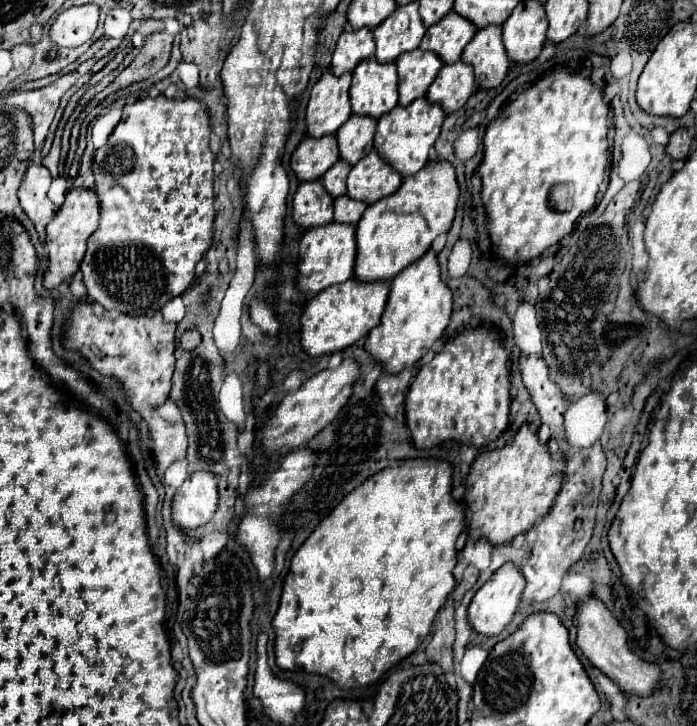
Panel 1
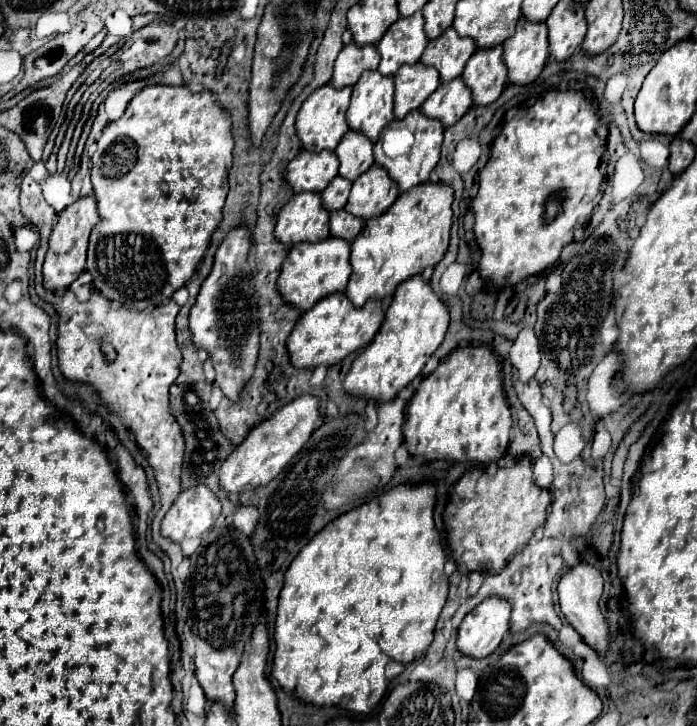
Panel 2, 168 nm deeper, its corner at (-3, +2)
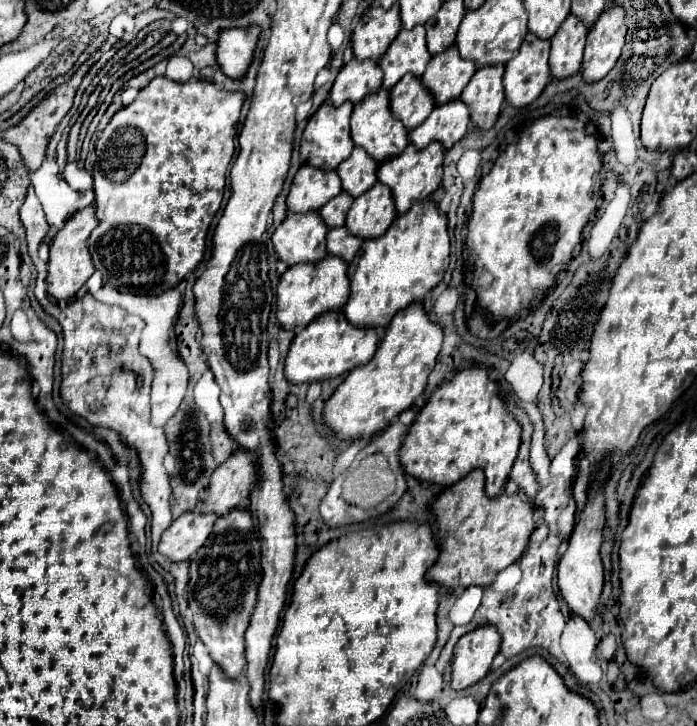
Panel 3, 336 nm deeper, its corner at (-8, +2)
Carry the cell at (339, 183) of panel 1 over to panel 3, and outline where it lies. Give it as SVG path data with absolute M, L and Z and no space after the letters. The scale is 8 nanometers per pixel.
M342 191L342 193L336 195L334 199L330 199L318 213L320 213L320 217L324 219L324 223L326 223L328 227L344 225L344 221L346 221L346 213L348 213L352 201L354 201L354 199L352 199L346 191Z

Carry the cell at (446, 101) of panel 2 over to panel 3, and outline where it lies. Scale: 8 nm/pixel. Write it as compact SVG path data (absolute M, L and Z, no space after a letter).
M454 99L452 103L444 103L444 107L436 107L422 125L410 131L410 139L414 147L426 147L430 141L440 141L444 149L450 149L468 133L468 125L468 105L460 99Z

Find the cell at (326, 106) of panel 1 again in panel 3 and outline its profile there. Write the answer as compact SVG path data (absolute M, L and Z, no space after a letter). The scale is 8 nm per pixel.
M326 101L308 119L308 125L306 125L304 133L302 133L302 145L300 145L300 155L302 155L306 165L334 169L338 163L342 163L352 153L354 143L352 143L350 125L348 125L352 109L354 109L354 103L342 103L340 107L334 107L330 101Z

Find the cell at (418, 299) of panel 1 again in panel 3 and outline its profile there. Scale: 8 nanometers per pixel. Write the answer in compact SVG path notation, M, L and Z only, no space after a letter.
M410 303L406 309L396 313L374 353L374 359L360 367L354 367L326 403L324 421L328 423L328 427L342 439L368 439L384 429L424 391L442 341L442 325L426 313L422 303Z

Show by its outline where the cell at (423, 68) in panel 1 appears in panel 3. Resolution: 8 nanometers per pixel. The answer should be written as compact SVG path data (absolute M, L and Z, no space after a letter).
M404 75L404 79L390 89L392 113L406 129L418 127L430 115L434 105L432 95L424 91L424 83L420 83L420 77L416 75Z

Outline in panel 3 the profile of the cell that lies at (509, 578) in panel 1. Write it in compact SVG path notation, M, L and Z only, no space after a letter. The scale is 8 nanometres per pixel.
M478 627L462 635L454 647L452 689L466 689L478 683L492 667L492 659L500 649L500 633L496 627Z

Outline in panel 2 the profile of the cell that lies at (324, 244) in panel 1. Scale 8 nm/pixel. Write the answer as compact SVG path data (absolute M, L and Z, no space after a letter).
M329 237L319 243L301 243L295 245L289 251L287 259L283 261L281 275L277 279L277 291L289 305L301 311L309 311L319 299L333 295L335 291L345 291L349 275L351 275L349 243L345 239Z

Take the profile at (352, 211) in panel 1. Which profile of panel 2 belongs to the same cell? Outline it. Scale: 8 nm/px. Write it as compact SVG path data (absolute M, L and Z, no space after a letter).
M341 209L341 211L333 211L331 213L331 223L329 225L331 225L331 235L333 237L345 239L345 241L353 241L361 231L363 221L353 217L353 215L349 215L345 209Z

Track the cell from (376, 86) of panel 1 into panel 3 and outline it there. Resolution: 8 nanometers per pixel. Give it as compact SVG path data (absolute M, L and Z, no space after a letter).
M380 87L380 91L376 91L376 95L368 95L368 99L364 99L364 103L356 103L356 107L352 111L350 127L352 127L352 141L356 145L364 147L366 153L370 157L374 157L376 161L384 161L384 159L390 159L392 155L400 155L408 143L406 129L392 115L390 93L384 91L384 87Z

